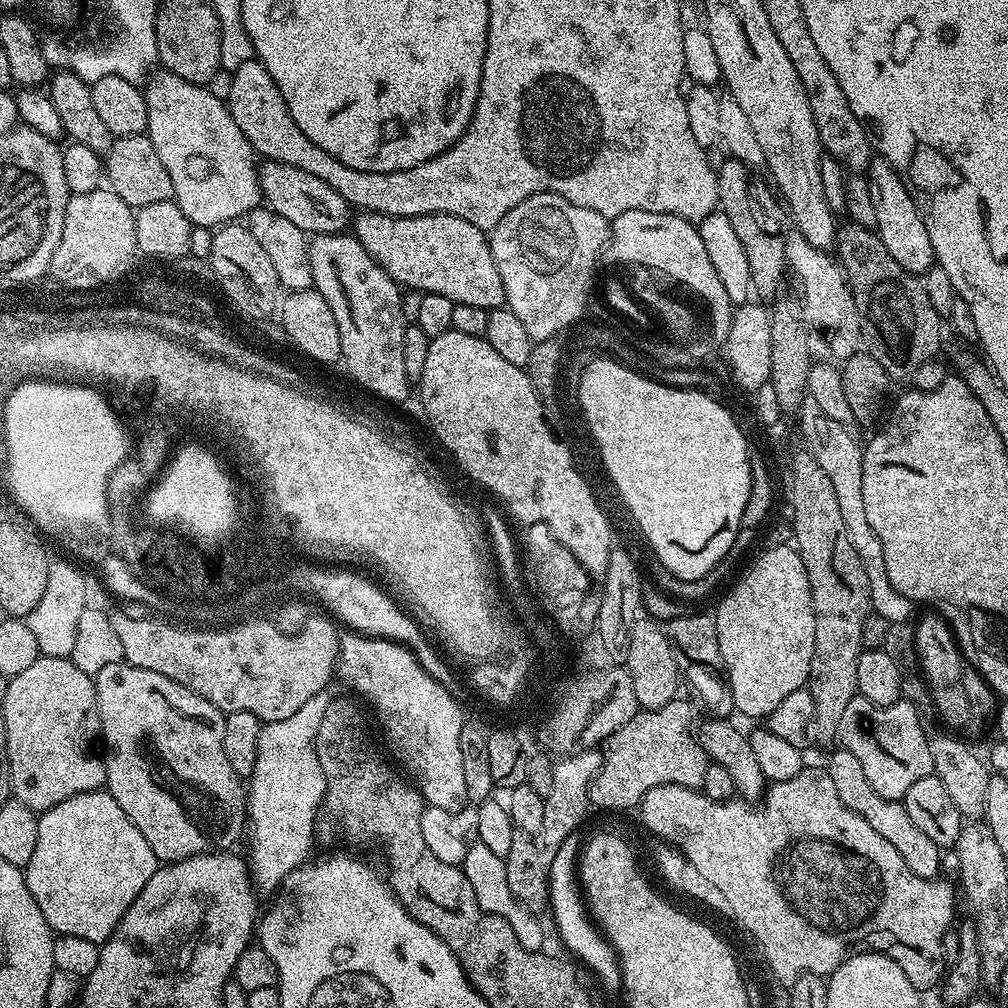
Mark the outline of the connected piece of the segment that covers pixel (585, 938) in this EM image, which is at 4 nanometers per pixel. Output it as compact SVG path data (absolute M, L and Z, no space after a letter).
M579 833L569 836L562 842L560 847L553 849L548 865L548 889L549 889L549 907L550 912L554 914L554 920L558 928L558 932L566 944L567 948L574 952L597 976L604 991L614 994L623 989L623 972L620 969L619 957L615 949L607 941L607 939L599 932L599 929L593 924L588 913L583 895L580 891L578 883L578 859L582 838Z

